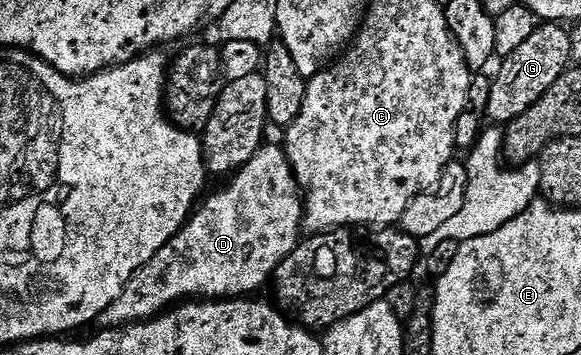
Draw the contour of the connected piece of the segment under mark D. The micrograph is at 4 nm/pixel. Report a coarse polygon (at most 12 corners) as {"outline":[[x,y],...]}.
{"outline":[[282,151],[256,152],[99,315],[243,298],[300,243]]}

